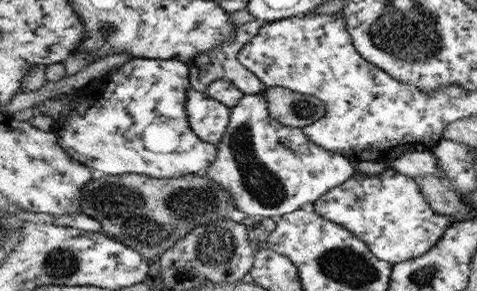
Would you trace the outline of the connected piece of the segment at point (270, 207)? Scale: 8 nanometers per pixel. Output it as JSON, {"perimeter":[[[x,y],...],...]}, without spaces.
{"perimeter":[[[263,93],[244,94],[236,107],[232,108],[228,131],[219,145],[217,162],[205,174],[213,178],[222,189],[234,197],[233,204],[243,213],[262,218],[279,218],[302,209],[305,204],[314,204],[326,193],[345,183],[356,174],[358,163],[349,157],[328,152],[312,145],[300,128],[281,124],[269,112],[268,99]]]}

